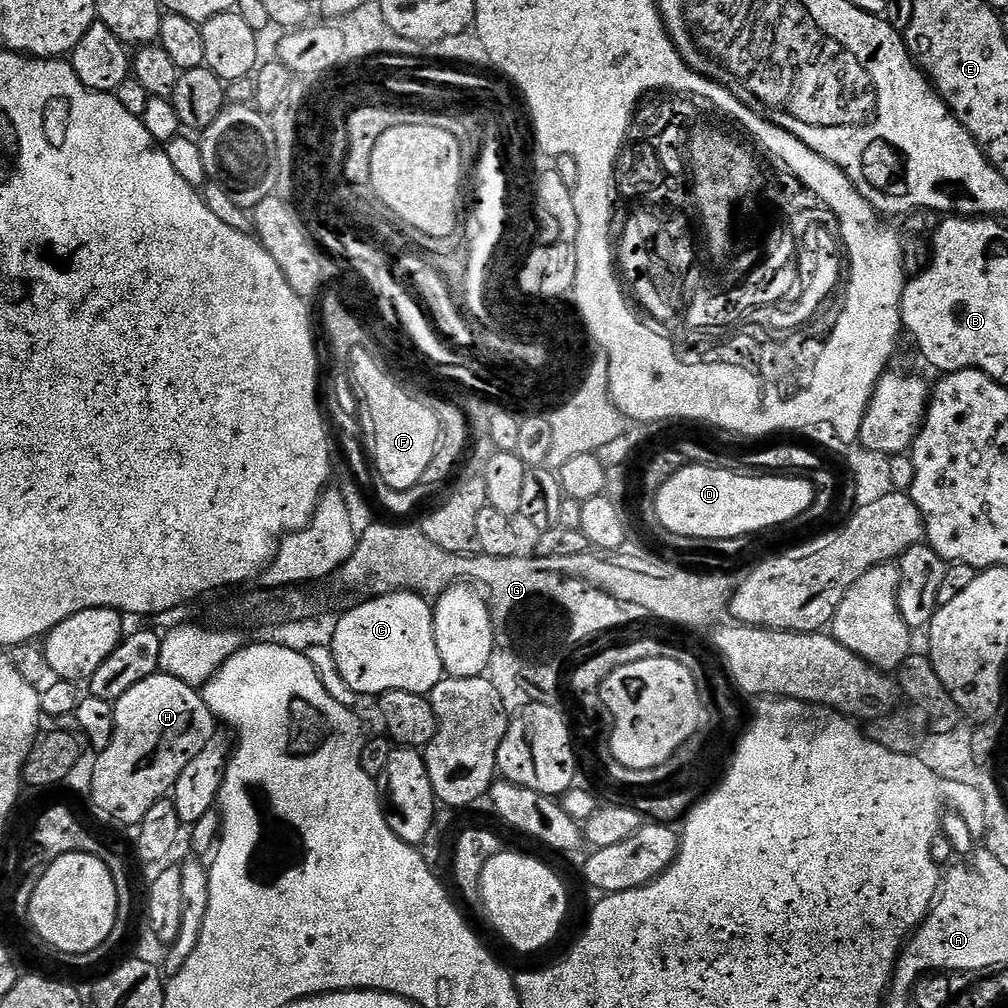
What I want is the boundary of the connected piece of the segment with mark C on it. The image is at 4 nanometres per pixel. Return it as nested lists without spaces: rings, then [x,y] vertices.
[[[391,592],[389,596],[367,600],[365,604],[343,613],[332,632],[330,647],[334,662],[338,662],[338,674],[346,678],[346,686],[350,686],[350,690],[354,690],[360,698],[379,698],[386,692],[409,692],[419,696],[431,694],[434,686],[438,686],[438,682],[446,676],[434,638],[433,611],[433,605],[417,593]]]

